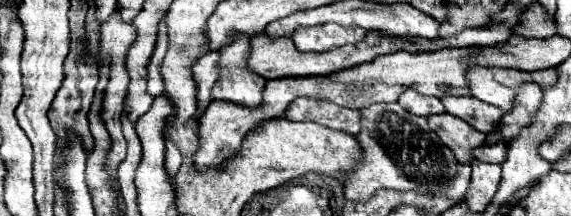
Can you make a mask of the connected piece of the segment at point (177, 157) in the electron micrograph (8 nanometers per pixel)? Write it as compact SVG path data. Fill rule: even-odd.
M167 140L167 152L165 152L165 168L167 168L167 174L171 178L175 178L179 166L181 166L181 152L173 146L173 142Z

